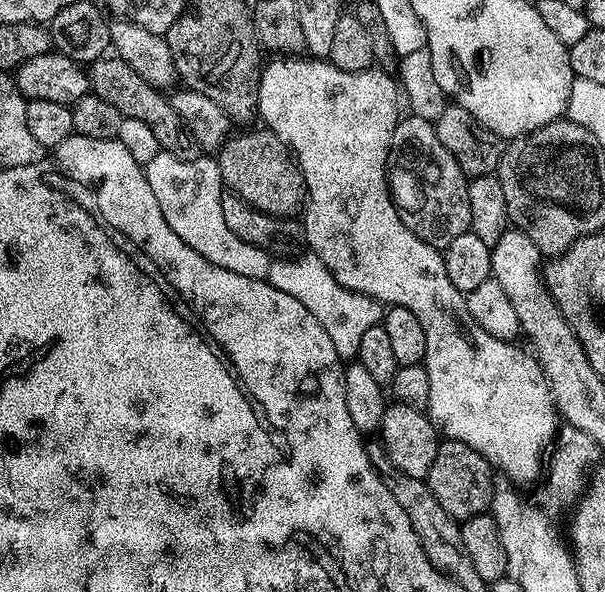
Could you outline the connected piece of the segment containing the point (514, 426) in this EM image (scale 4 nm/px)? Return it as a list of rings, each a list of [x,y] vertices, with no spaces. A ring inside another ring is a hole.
[[[305,56],[273,61],[277,62],[271,63],[270,66],[268,63],[262,69],[261,91],[259,92],[257,108],[260,121],[265,121],[262,123],[287,143],[290,151],[295,155],[295,161],[301,169],[301,175],[305,177],[307,205],[303,210],[303,215],[305,214],[303,225],[308,249],[316,254],[319,260],[323,260],[323,264],[331,272],[331,276],[335,276],[335,280],[339,280],[339,284],[343,284],[348,290],[371,296],[376,302],[382,303],[386,307],[402,306],[407,308],[407,312],[412,312],[419,320],[419,324],[423,324],[423,336],[427,340],[423,365],[427,372],[428,387],[430,388],[427,413],[438,431],[448,441],[462,442],[467,444],[467,448],[475,448],[475,452],[479,452],[479,456],[483,456],[488,462],[497,462],[497,466],[505,466],[505,470],[509,470],[509,474],[513,474],[513,478],[533,478],[533,470],[537,470],[537,454],[541,454],[541,446],[545,446],[545,438],[549,438],[549,430],[553,430],[553,413],[557,411],[553,394],[549,391],[549,382],[541,370],[541,363],[528,349],[525,349],[526,351],[520,350],[520,345],[492,338],[490,334],[483,332],[483,328],[479,328],[479,324],[475,324],[475,320],[471,320],[471,312],[467,312],[465,295],[461,293],[459,288],[455,288],[455,284],[451,284],[451,276],[447,276],[442,251],[438,247],[419,240],[419,236],[415,236],[415,232],[411,232],[407,228],[407,224],[403,224],[397,206],[393,202],[393,195],[389,193],[387,177],[391,136],[399,121],[399,113],[397,114],[399,86],[394,75],[380,68],[370,68],[359,72],[340,71],[328,60],[310,60]]]

